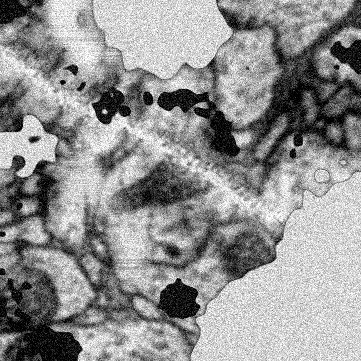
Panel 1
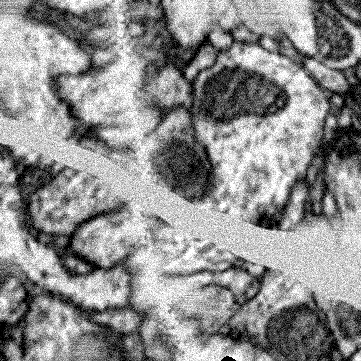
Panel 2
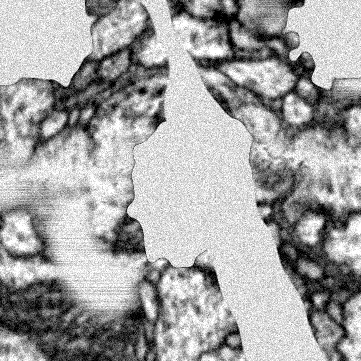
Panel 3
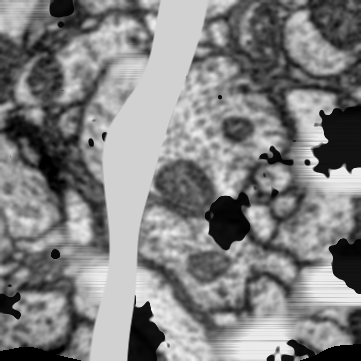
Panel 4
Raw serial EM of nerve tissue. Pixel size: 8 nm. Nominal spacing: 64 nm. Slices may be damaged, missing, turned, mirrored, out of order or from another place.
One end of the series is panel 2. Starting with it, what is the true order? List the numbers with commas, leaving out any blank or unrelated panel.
2, 1, 3, 4

